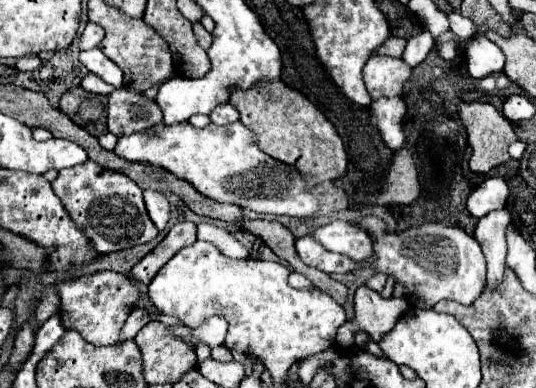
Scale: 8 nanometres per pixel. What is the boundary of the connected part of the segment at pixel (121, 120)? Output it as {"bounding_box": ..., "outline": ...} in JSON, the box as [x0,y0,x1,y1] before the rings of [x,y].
{"bounding_box":[107,88,159,138],"outline":[[[119,88],[113,94],[109,94],[107,128],[117,138],[155,126],[159,122],[159,106],[153,100],[147,100],[143,94],[133,94],[125,88]]]}

